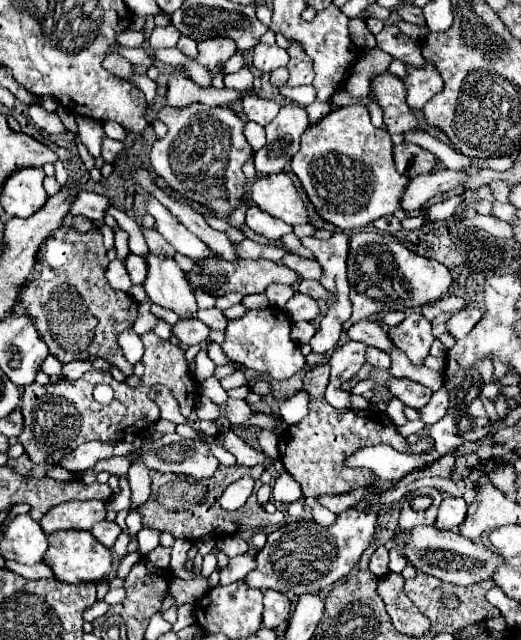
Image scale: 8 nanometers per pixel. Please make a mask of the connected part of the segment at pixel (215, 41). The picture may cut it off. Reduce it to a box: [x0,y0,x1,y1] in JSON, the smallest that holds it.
[197,38,237,88]

